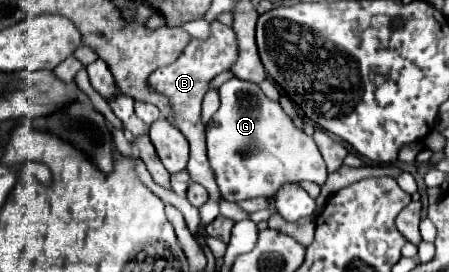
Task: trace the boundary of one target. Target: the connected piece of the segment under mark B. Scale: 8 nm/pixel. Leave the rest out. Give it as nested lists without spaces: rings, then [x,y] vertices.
[[[215,20],[215,22],[211,22],[211,34],[209,34],[207,40],[191,38],[189,44],[185,46],[185,50],[179,54],[179,58],[173,64],[157,68],[149,76],[149,84],[157,92],[165,94],[171,100],[171,106],[175,110],[173,124],[189,140],[191,158],[189,158],[189,164],[187,164],[187,172],[189,172],[191,180],[205,186],[207,192],[209,192],[207,204],[199,210],[201,212],[201,226],[207,226],[209,222],[213,222],[219,216],[219,202],[221,202],[219,186],[215,182],[215,172],[209,166],[209,158],[207,158],[207,152],[205,152],[205,126],[201,124],[201,100],[203,100],[203,96],[207,92],[207,86],[213,80],[213,76],[229,70],[235,60],[237,60],[237,42],[235,42],[233,28],[221,24],[219,20]]]

